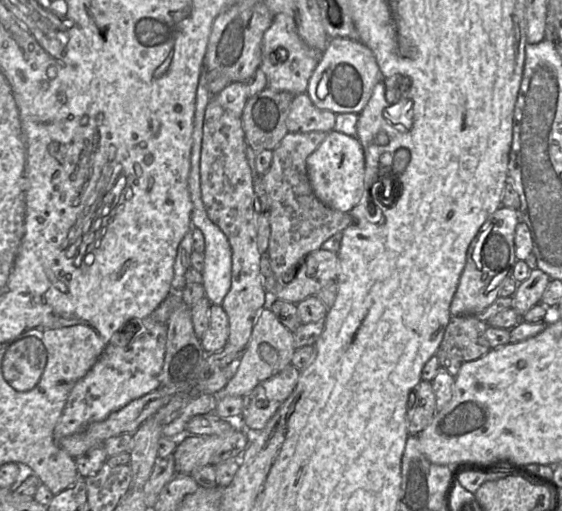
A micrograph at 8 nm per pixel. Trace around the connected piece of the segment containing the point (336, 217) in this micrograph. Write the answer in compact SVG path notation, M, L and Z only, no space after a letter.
M290 133L273 150L272 162L262 181L270 201L270 238L267 256L278 284L287 284L295 276L300 262L309 253L351 224L349 213L331 208L315 195L307 173L307 158L328 133Z

